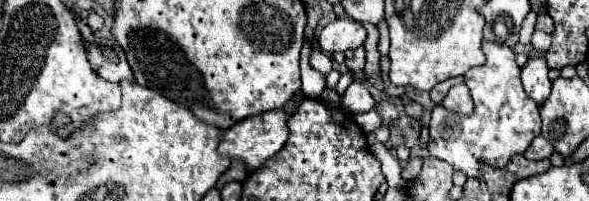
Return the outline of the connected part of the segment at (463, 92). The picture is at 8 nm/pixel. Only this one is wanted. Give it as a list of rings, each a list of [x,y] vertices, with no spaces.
[[[456,85],[448,91],[448,95],[444,97],[442,105],[448,111],[454,111],[458,115],[472,115],[474,111],[474,103],[472,103],[472,95],[470,89],[466,85]]]

